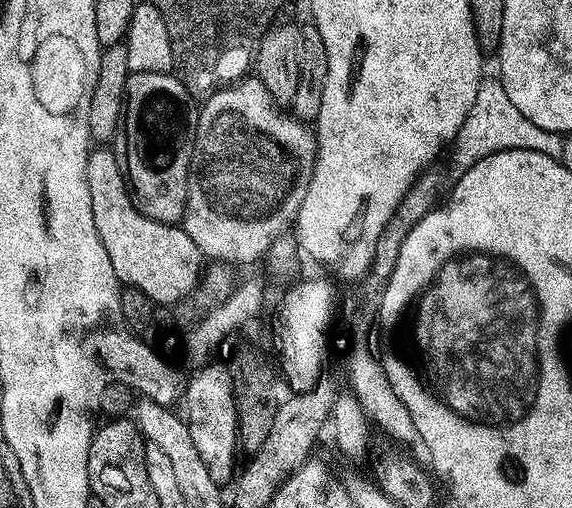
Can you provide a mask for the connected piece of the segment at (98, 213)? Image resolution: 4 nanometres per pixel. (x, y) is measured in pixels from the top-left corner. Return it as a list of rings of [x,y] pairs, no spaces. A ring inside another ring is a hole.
[[[94,148],[88,156],[88,192],[92,196],[92,220],[96,224],[96,232],[100,236],[100,244],[104,244],[104,252],[108,252],[108,260],[112,260],[112,268],[118,281],[127,287],[139,290],[148,295],[159,307],[173,307],[175,302],[186,298],[198,287],[204,273],[204,255],[196,244],[192,244],[192,236],[188,236],[181,225],[168,222],[157,222],[141,214],[130,199],[122,167],[113,149]]]

